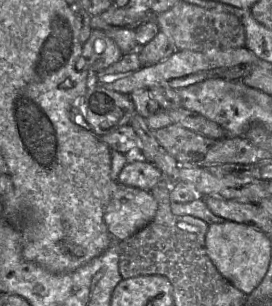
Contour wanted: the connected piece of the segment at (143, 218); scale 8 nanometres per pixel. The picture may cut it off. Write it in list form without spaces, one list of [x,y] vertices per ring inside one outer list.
[[[118,184],[104,213],[104,221],[114,240],[129,238],[146,226],[158,208],[151,192]]]

